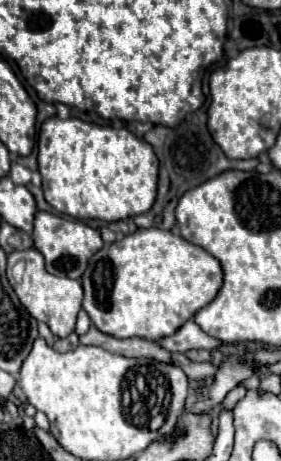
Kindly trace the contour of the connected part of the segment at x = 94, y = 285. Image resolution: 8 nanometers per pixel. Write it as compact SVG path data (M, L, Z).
M139 228L137 232L127 234L121 242L105 244L97 254L93 254L81 284L85 290L83 310L101 332L115 338L139 336L145 340L159 340L173 334L183 322L191 320L197 310L217 296L223 284L223 270L219 260L201 246L189 244L181 236L173 236L161 228Z

